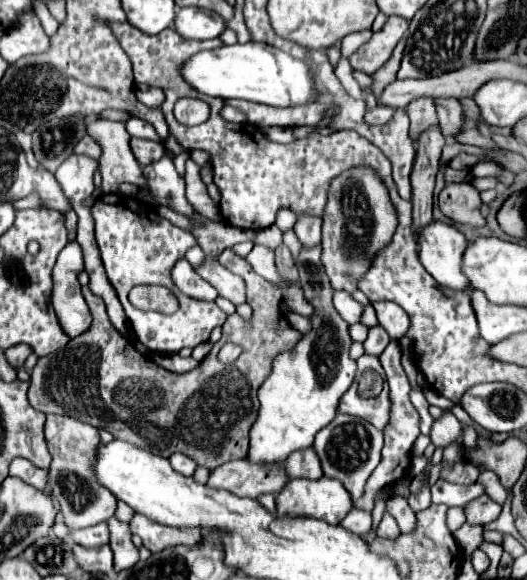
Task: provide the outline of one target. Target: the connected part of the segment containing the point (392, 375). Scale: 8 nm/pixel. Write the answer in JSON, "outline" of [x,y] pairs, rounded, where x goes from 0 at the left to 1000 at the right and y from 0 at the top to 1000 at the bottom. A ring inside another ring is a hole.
{"outline":[[[742,586],[742,593],[731,600],[731,607],[723,610],[723,628],[731,634],[731,645],[734,645],[734,662],[738,662],[738,690],[742,690],[742,714],[738,714],[738,728],[731,734],[731,769],[727,769],[727,790],[723,790],[723,800],[712,807],[712,814],[700,821],[696,834],[693,834],[693,852],[670,866],[674,876],[681,879],[693,879],[693,883],[704,883],[708,879],[708,859],[712,852],[727,841],[727,838],[738,838],[738,834],[750,834],[757,828],[765,828],[769,817],[776,817],[776,803],[780,803],[780,769],[784,762],[791,759],[795,752],[795,714],[791,707],[784,703],[780,690],[776,690],[776,676],[780,676],[780,666],[776,666],[776,655],[761,634],[761,600],[750,586]]]}

